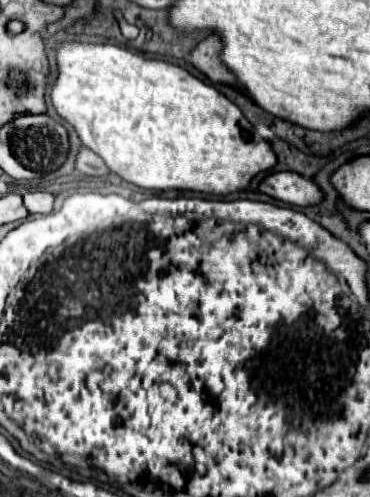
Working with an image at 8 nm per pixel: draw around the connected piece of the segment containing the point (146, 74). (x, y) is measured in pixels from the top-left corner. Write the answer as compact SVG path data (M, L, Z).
M57 42L57 76L49 98L59 114L79 136L81 144L101 156L107 168L125 182L145 190L195 190L207 194L229 194L247 188L251 178L275 166L275 152L267 140L253 130L241 110L201 82L185 68L147 58L109 42Z

